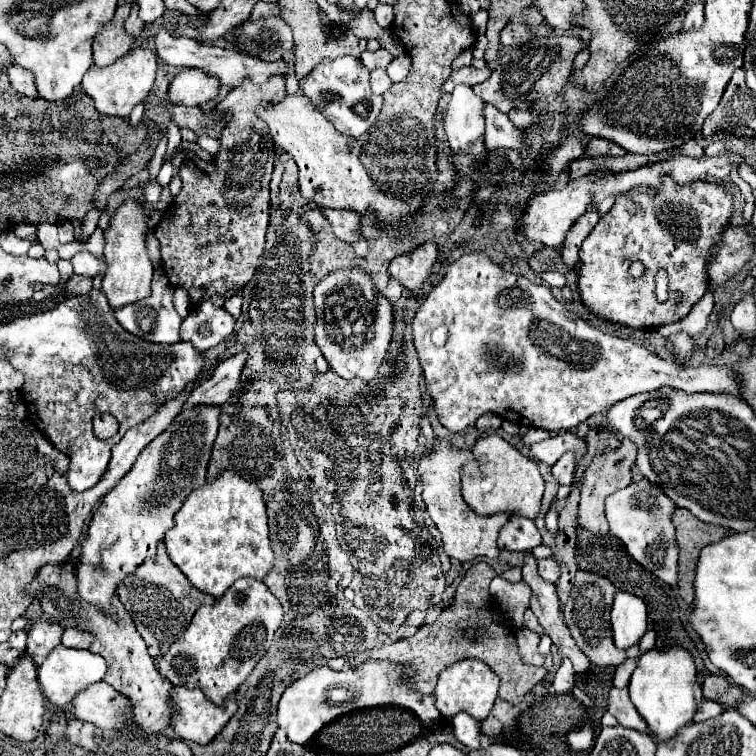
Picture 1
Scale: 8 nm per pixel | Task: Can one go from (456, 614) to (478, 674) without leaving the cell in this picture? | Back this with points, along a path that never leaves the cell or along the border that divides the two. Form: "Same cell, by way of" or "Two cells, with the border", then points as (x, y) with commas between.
Two cells, with the border (434, 695), (439, 675), (447, 667), (463, 659), (478, 659), (485, 663), (486, 666), (489, 666), (490, 670), (493, 670), (500, 677), (498, 697)

